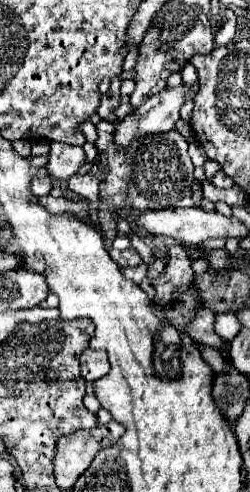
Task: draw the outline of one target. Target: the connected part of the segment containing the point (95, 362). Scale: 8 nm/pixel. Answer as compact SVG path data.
M87 348L81 354L81 374L85 380L97 380L107 372L107 352Z

